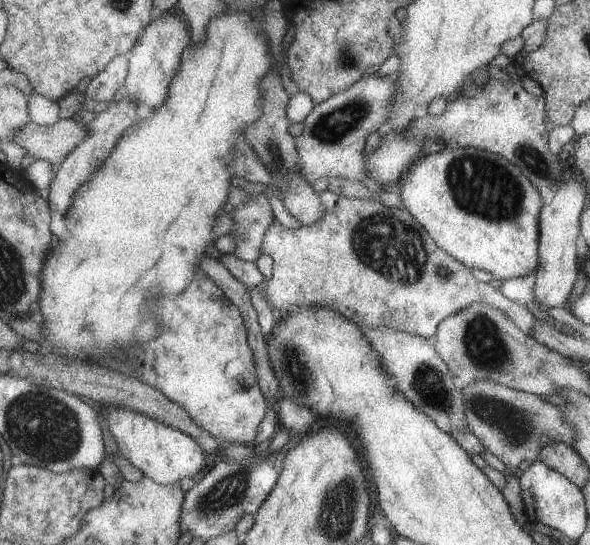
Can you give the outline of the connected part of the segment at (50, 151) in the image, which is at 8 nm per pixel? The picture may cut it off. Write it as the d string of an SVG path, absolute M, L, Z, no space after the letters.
M61 119L53 127L43 127L31 123L23 127L17 141L25 147L27 155L37 157L39 161L51 161L55 167L61 167L65 159L83 145L91 135L91 127L77 123L75 119Z

